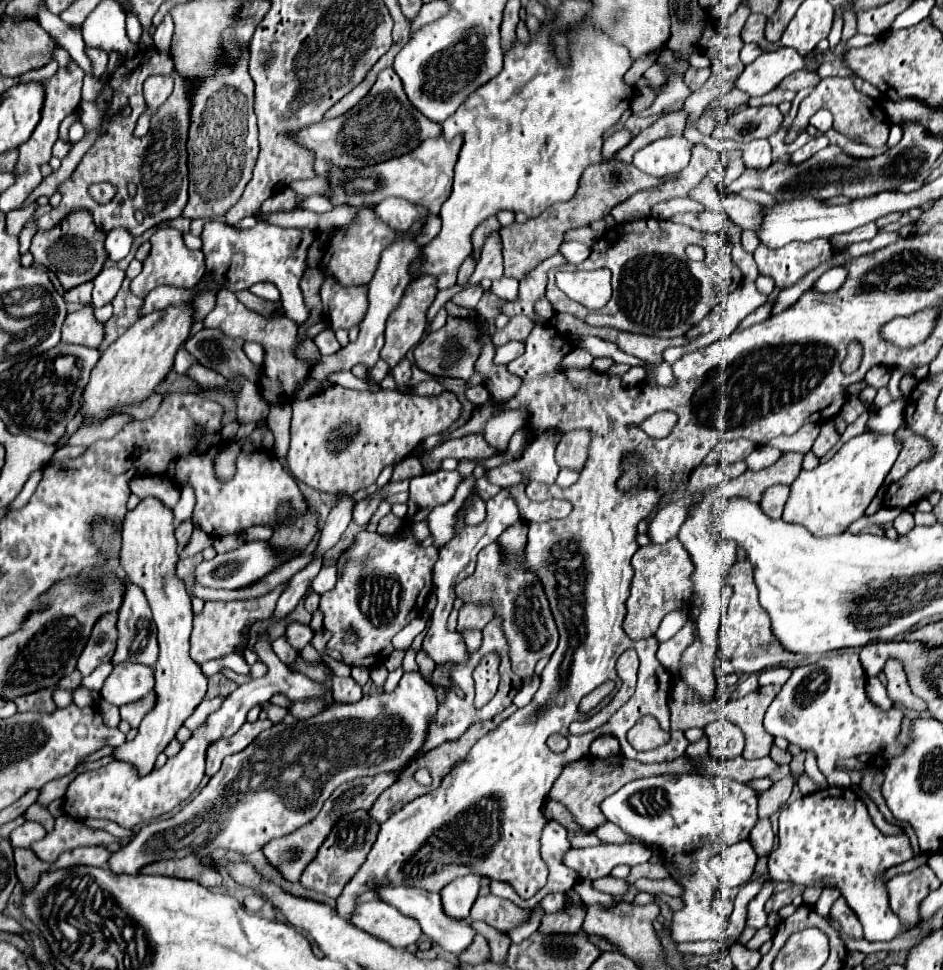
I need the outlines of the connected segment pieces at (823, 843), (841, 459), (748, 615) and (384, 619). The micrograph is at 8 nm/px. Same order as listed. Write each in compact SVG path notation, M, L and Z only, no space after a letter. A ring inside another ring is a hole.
M828 787L822 789L818 793L800 797L798 801L790 803L788 807L784 807L780 811L780 831L778 831L778 839L780 845L776 851L770 853L768 857L768 873L772 877L774 883L766 883L762 887L762 891L748 903L748 911L746 911L746 925L760 929L766 925L766 913L764 913L764 903L772 896L776 881L792 881L792 883L804 883L810 885L814 879L820 877L830 877L834 881L834 885L842 891L842 895L846 897L848 905L852 907L852 911L858 915L862 927L864 927L864 939L868 941L892 941L896 937L900 937L902 933L908 931L908 927L900 921L900 917L896 917L896 913L892 913L890 903L888 903L888 893L884 889L884 881L878 881L878 875L888 869L890 865L898 865L902 861L912 859L912 849L910 849L910 841L906 835L882 835L874 823L872 817L868 815L866 803L852 791L852 789L844 789L844 787ZM788 833L792 833L794 837L786 837ZM752 907L762 907L762 911L752 913Z
M862 433L850 439L830 461L820 463L816 469L800 471L796 481L790 485L790 497L782 519L804 525L814 537L840 535L848 531L848 527L864 515L898 453L900 443L894 435Z
M748 561L744 563L734 563L732 569L726 573L726 583L734 587L734 595L728 605L726 619L720 627L720 639L718 639L718 651L728 657L738 673L758 673L762 669L782 665L782 663L792 663L800 661L800 655L788 653L786 649L780 647L780 643L774 639L770 631L770 617L766 609L758 603L758 589L754 585L752 577L752 565Z
M360 531L354 539L354 543L342 553L338 559L338 581L336 587L328 593L322 595L320 599L320 611L324 615L324 629L332 633L332 639L328 641L330 649L336 649L342 653L344 663L354 667L372 667L376 663L382 663L386 659L386 647L390 647L390 653L394 651L392 647L392 637L404 629L414 617L418 617L418 593L420 593L420 613L424 609L424 603L428 599L428 585L432 591L432 567L438 559L438 549L436 547L422 547L410 531L406 531L402 537L390 537L382 535L378 531ZM354 627L360 633L358 643L348 645L342 641L344 629Z

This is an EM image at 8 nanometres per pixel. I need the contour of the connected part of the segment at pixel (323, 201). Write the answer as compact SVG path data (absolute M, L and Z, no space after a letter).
M322 195L304 197L304 199L300 201L298 207L302 207L302 209L310 209L310 211L316 211L316 213L324 213L324 211L330 211L330 209L332 209L330 201L328 201L326 197L322 197Z

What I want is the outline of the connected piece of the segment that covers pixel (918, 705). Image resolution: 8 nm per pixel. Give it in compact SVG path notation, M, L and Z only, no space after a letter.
M890 659L890 661L886 663L884 675L886 675L886 679L888 679L886 689L888 689L888 697L892 699L892 703L904 705L904 707L908 707L908 709L924 711L926 703L924 703L920 697L916 697L916 695L910 691L908 683L906 683L906 675L904 675L904 671L902 671L900 661Z

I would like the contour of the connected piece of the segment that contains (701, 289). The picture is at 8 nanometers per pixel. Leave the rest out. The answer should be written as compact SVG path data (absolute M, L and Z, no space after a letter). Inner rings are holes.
M638 219L638 221L628 221L628 223L620 223L614 229L606 231L594 245L592 245L592 255L580 263L580 265L564 265L564 271L576 271L576 269L598 269L598 267L608 267L612 271L612 299L608 305L604 305L602 309L584 309L581 305L571 299L568 299L554 281L554 273L558 269L552 269L548 273L548 289L546 289L546 297L552 303L556 313L570 313L590 325L598 325L598 327L614 327L620 331L630 331L630 333L644 333L644 335L654 335L654 337L682 337L686 335L694 325L698 325L720 301L724 301L732 291L738 289L738 285L742 283L742 273L740 269L732 263L730 259L730 241L720 233L702 233L696 231L688 225L682 223L674 223L674 221L660 221L660 219ZM696 243L702 245L706 249L706 259L704 261L690 261L684 253L686 245ZM654 271L654 279L648 279L648 275Z

